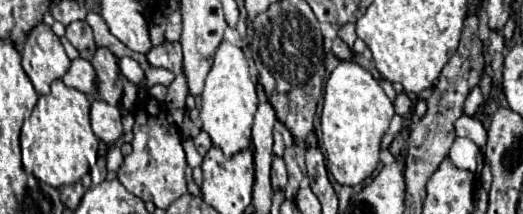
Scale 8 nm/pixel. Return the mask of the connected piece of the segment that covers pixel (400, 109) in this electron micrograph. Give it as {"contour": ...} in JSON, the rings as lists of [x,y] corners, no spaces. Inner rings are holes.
{"contour":[[[400,92],[400,94],[396,96],[396,100],[394,100],[394,108],[396,108],[396,114],[400,114],[400,116],[406,118],[406,126],[408,126],[410,120],[412,120],[412,112],[410,112],[412,102],[410,102],[410,98],[408,98],[404,92]]]}

